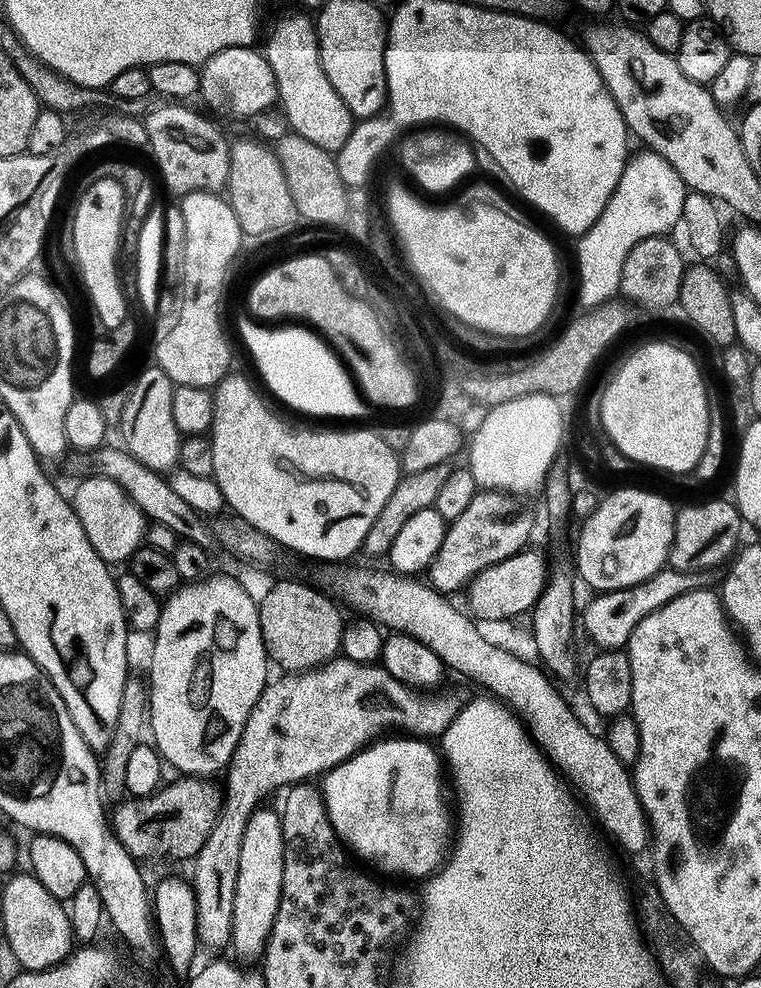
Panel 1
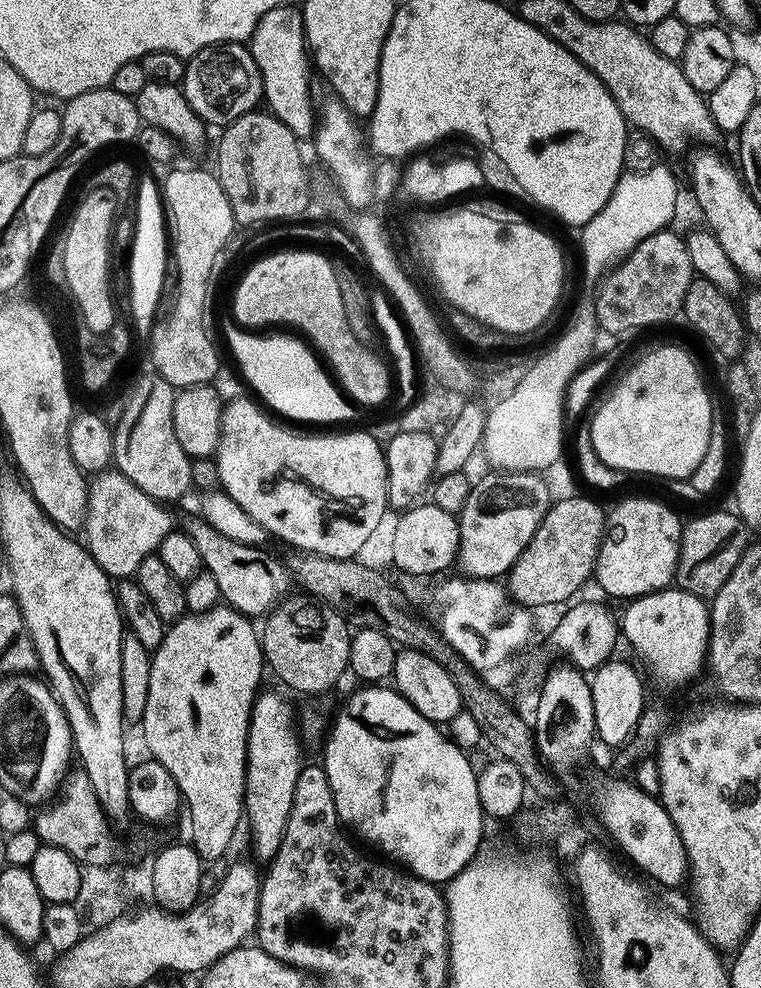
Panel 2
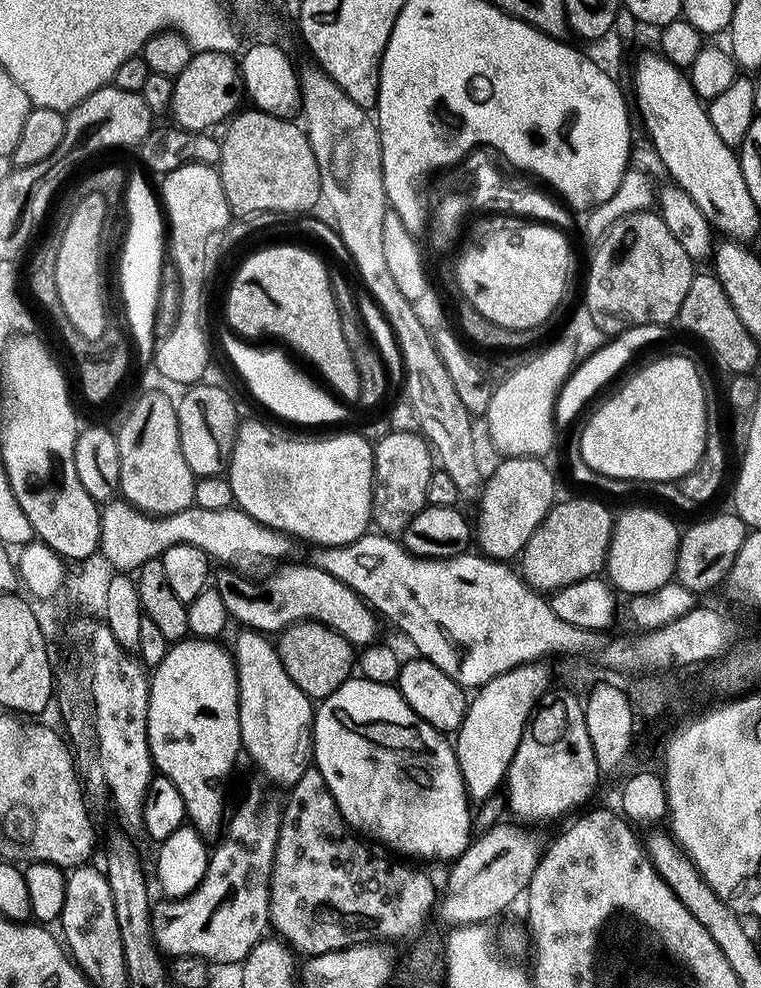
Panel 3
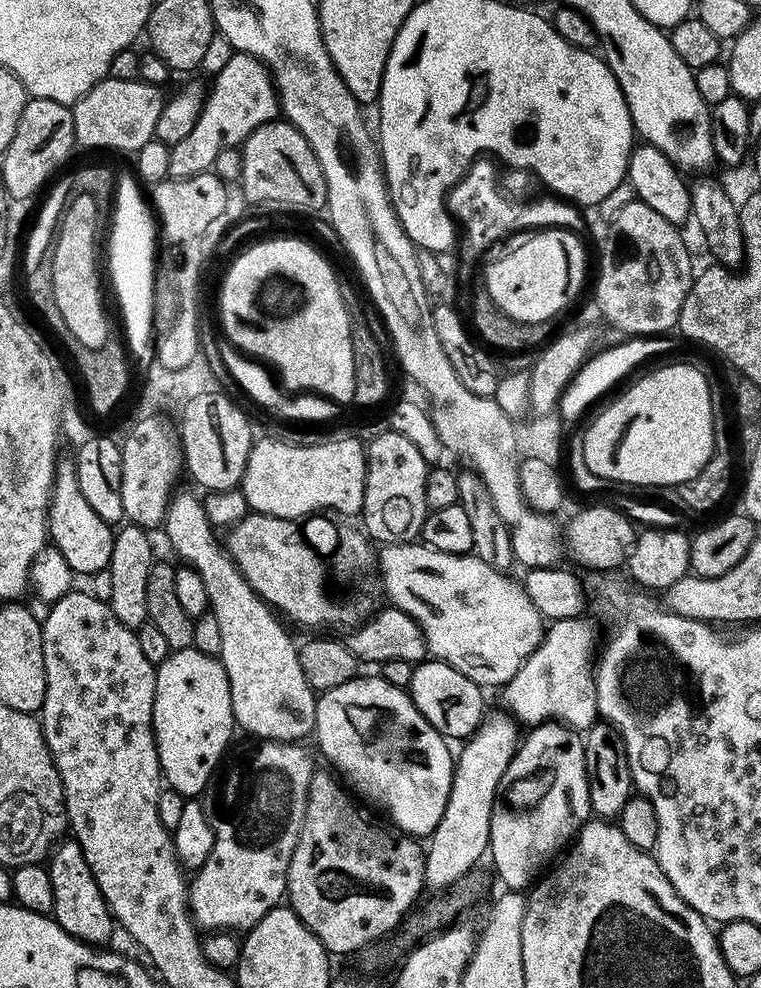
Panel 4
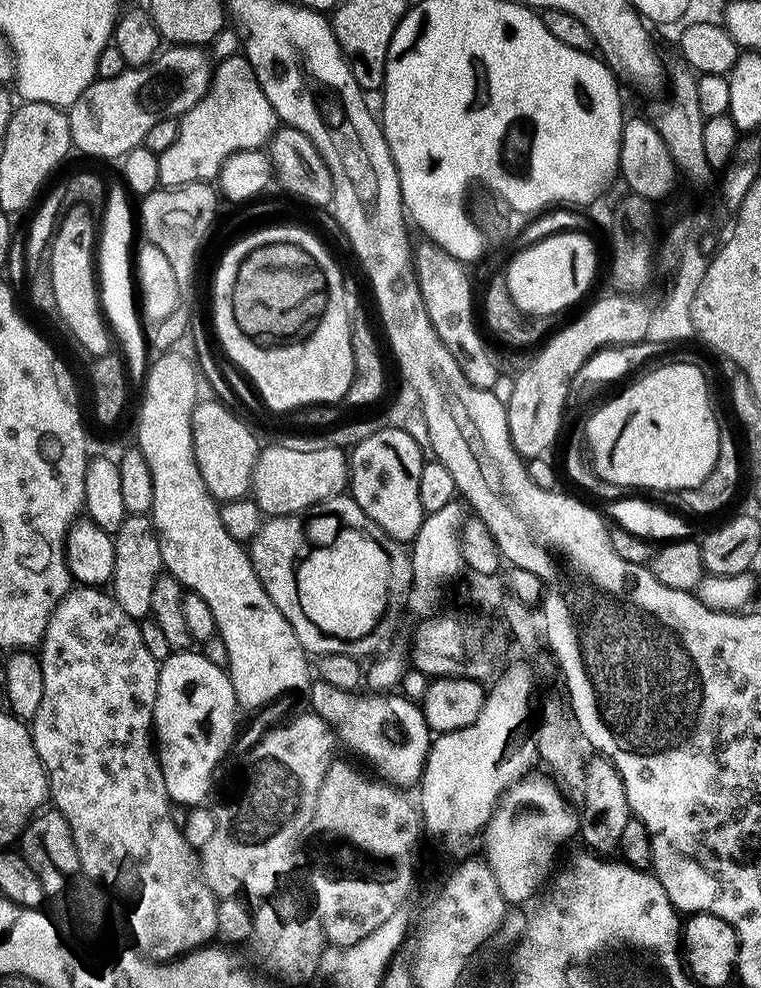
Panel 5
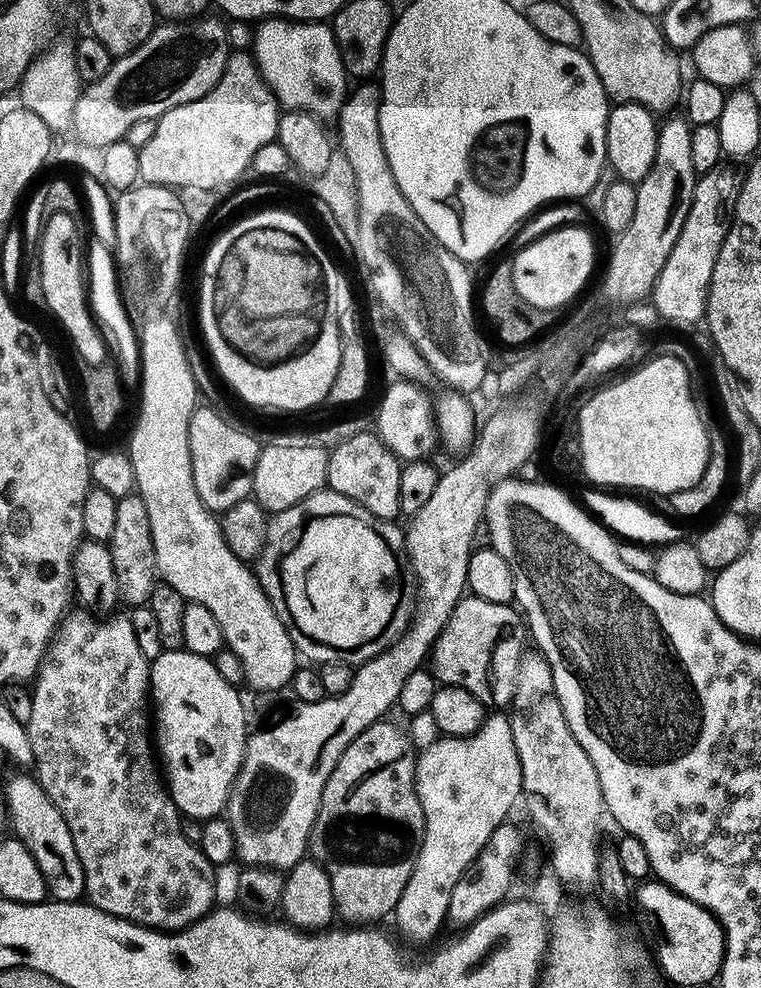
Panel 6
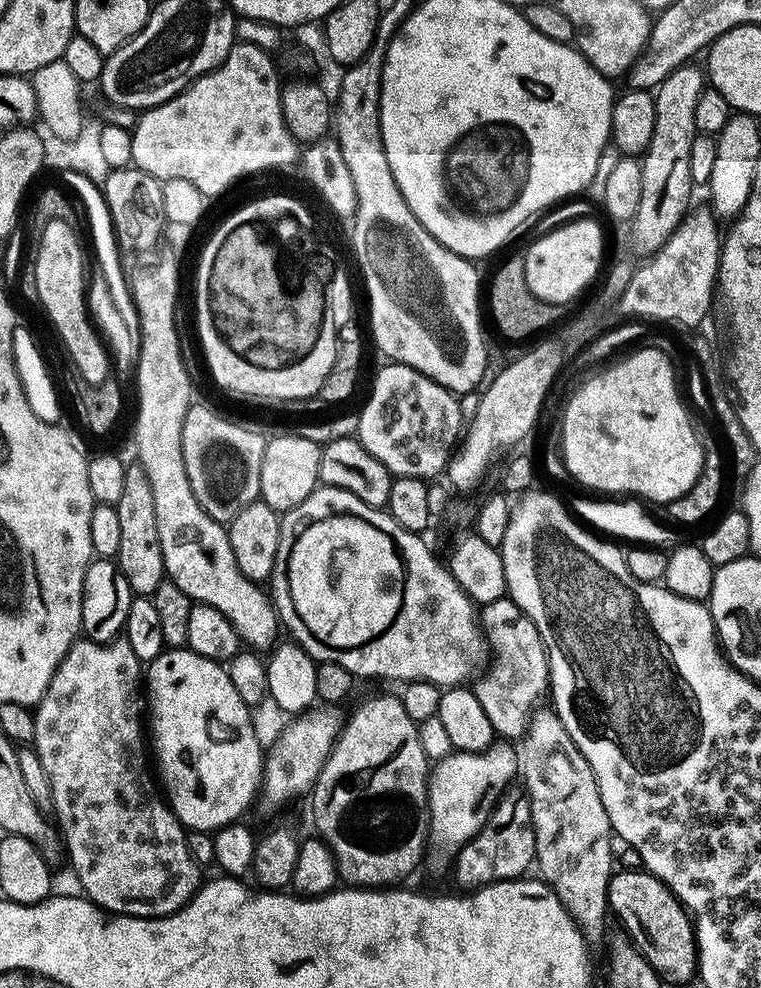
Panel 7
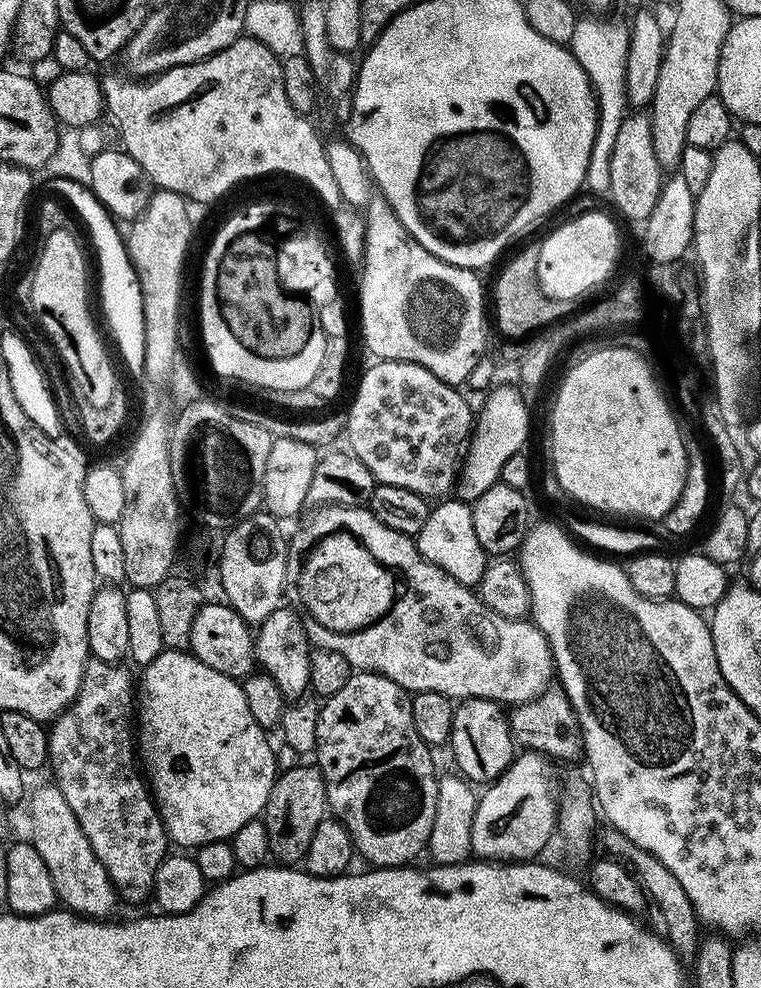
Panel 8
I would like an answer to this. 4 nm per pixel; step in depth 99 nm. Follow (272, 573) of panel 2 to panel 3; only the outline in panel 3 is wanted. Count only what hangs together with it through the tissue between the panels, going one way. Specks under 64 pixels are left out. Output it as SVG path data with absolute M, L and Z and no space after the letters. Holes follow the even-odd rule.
M284 562L273 576L268 576L265 580L240 580L239 571L224 570L220 577L215 577L214 587L222 594L222 602L226 602L226 610L233 621L236 620L245 629L261 634L279 634L291 624L297 624L299 620L318 620L321 624L330 626L342 638L346 638L353 646L367 646L377 639L376 620L378 616L370 607L368 601L364 600L350 586L332 577L321 569L300 564L288 564Z

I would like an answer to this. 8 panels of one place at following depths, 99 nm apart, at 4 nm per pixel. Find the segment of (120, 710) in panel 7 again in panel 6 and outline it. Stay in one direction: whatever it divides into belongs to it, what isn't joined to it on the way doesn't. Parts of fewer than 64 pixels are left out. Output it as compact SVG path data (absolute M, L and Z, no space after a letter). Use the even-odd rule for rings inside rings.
M87 610L79 611L69 611L60 621L59 628L56 629L48 644L48 652L40 663L40 670L34 677L36 688L31 689L34 710L30 710L30 722L27 724L31 749L34 750L36 759L34 775L39 780L42 790L50 794L50 802L54 802L58 810L62 810L62 818L66 818L66 826L70 826L70 838L74 838L74 850L78 850L78 862L82 862L84 871L84 896L87 903L106 914L128 920L131 924L140 924L143 928L155 928L161 932L178 932L182 928L189 928L196 920L200 920L207 912L211 912L217 903L217 869L203 855L200 848L187 841L185 835L182 834L182 830L179 829L182 813L168 795L167 787L162 783L162 776L158 771L158 760L154 755L154 744L150 739L152 669L150 661L142 654L142 649L138 646L130 615L108 614L101 618Z

